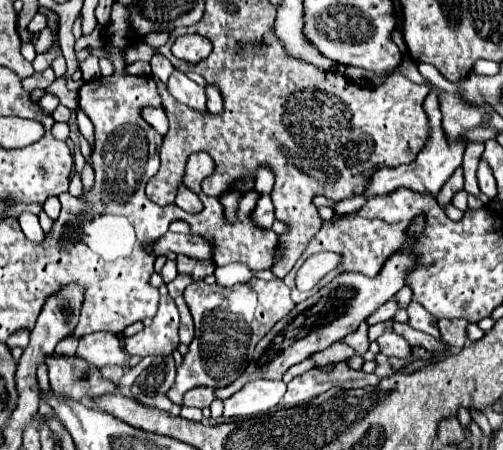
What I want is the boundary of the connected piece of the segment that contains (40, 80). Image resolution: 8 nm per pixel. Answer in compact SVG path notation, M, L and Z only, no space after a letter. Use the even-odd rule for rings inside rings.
M46 69L46 71L42 71L42 73L34 73L34 75L26 77L26 79L22 81L22 87L24 87L26 91L32 91L30 97L32 97L34 101L38 101L38 99L44 95L42 89L48 87L54 79L56 79L54 71L52 71L52 69ZM34 89L36 89L36 91L34 91Z

